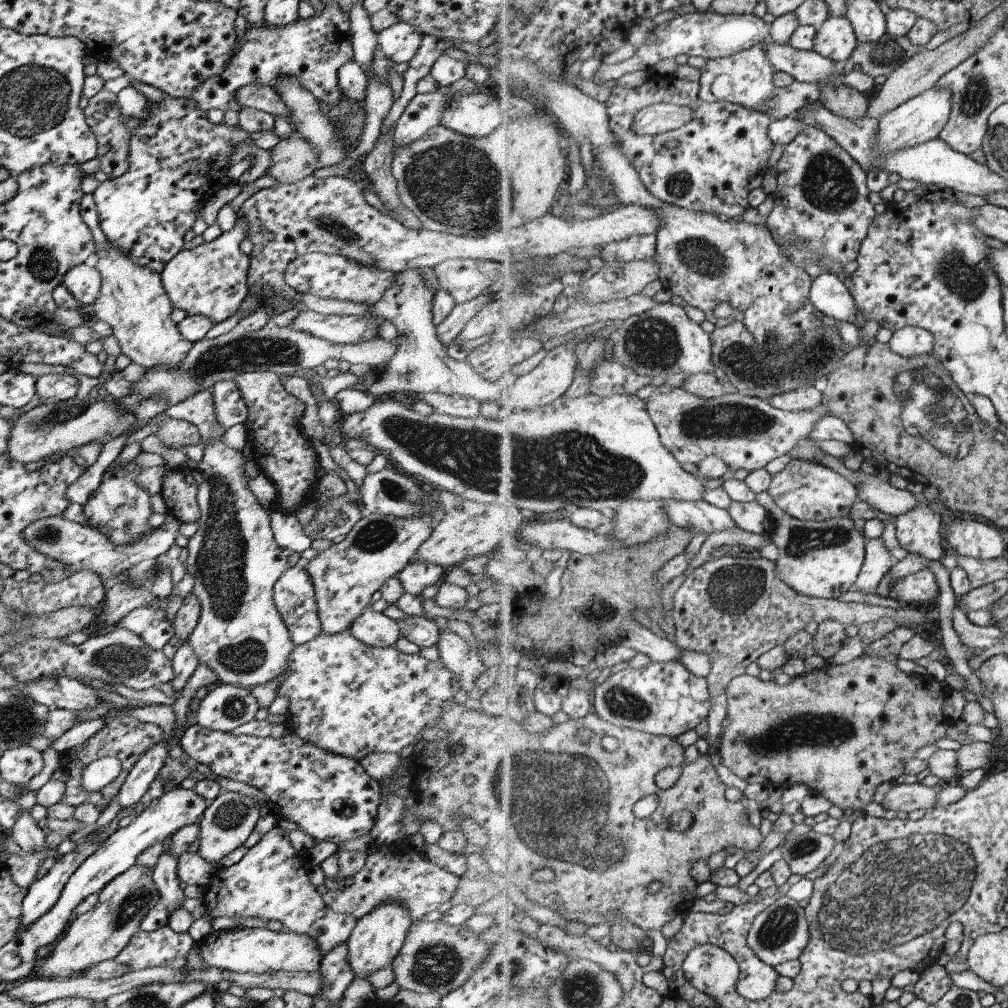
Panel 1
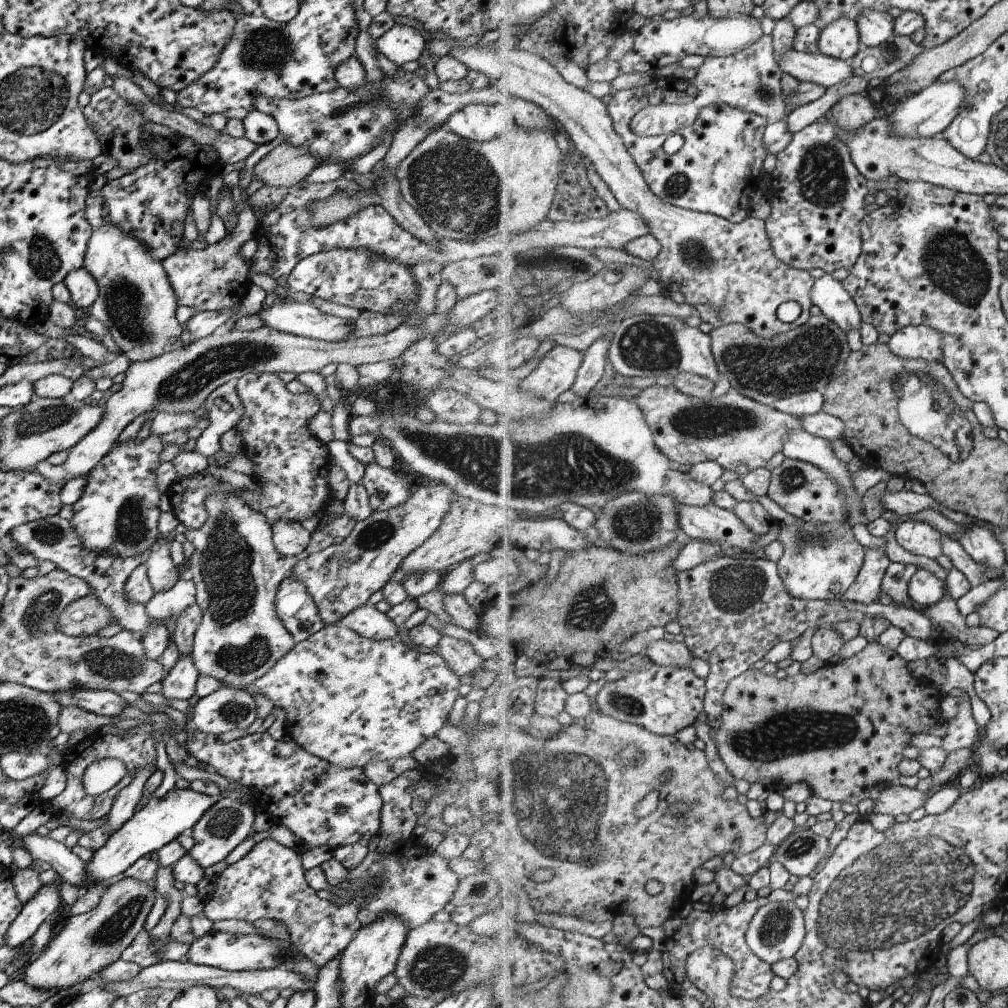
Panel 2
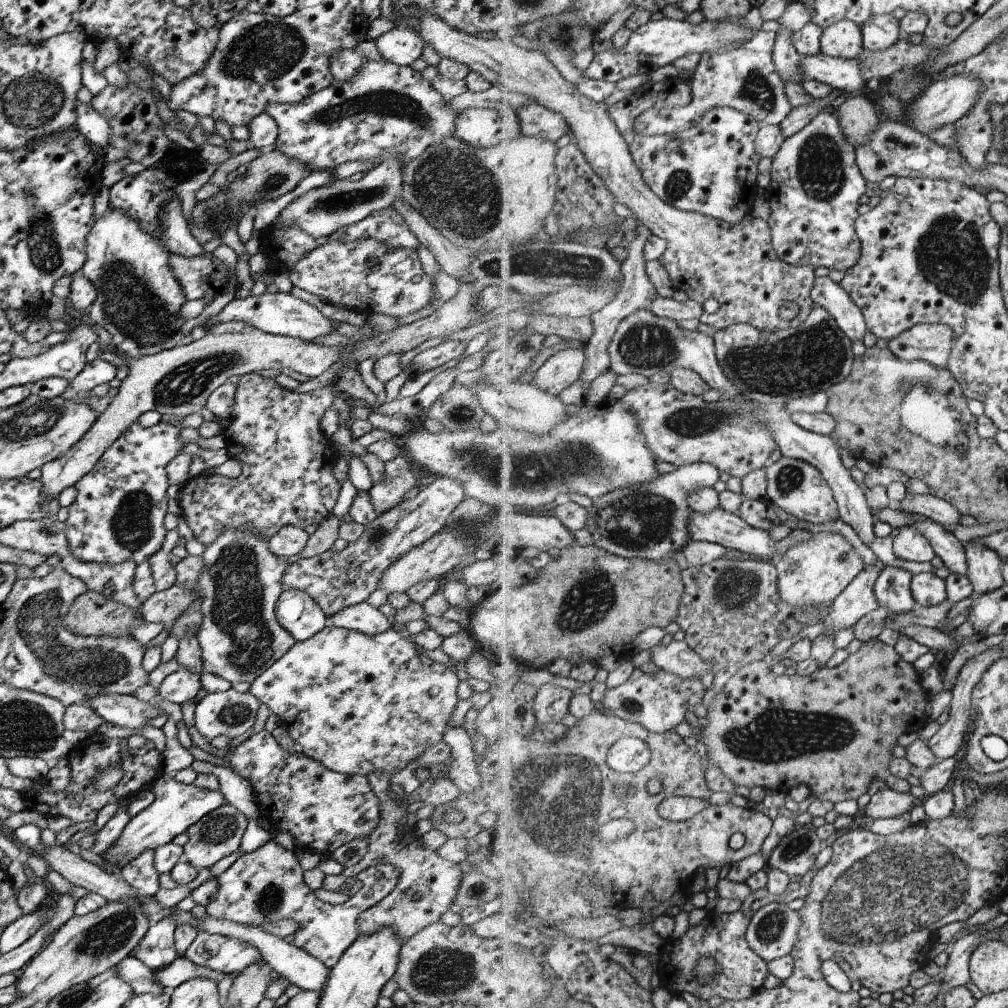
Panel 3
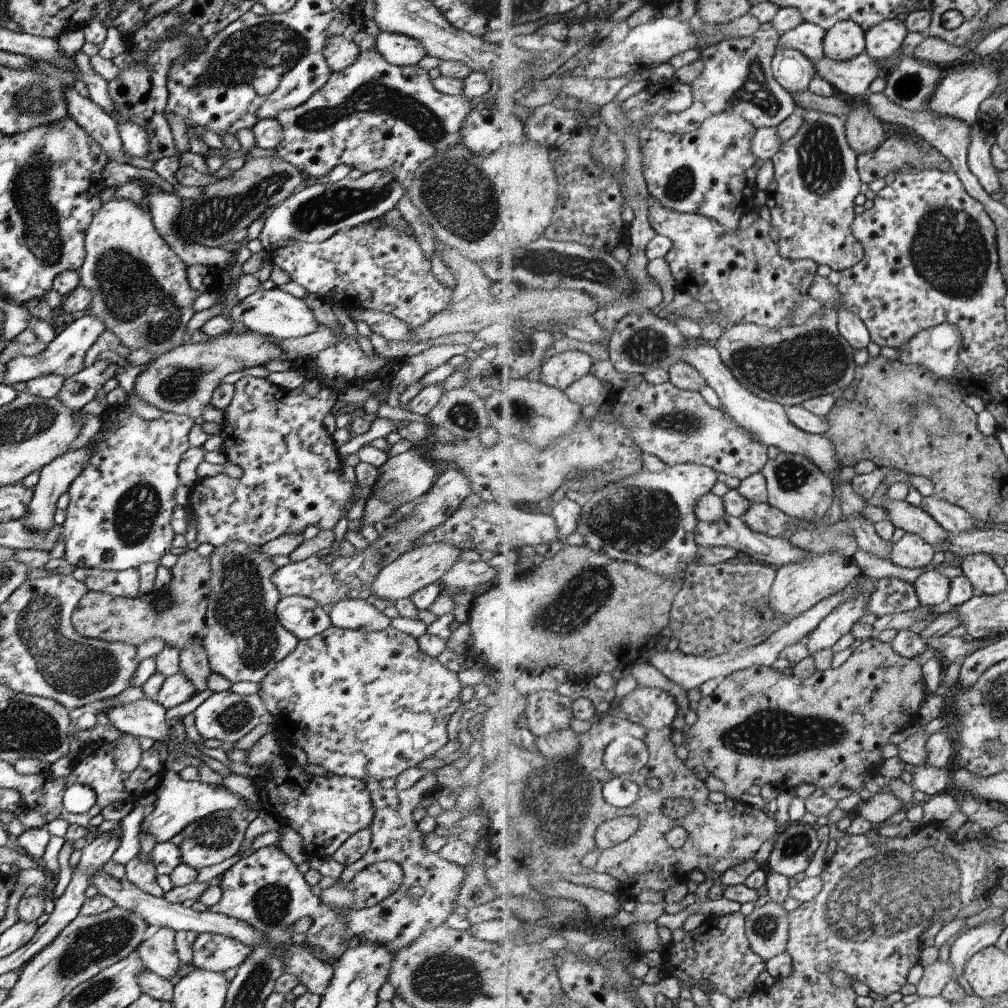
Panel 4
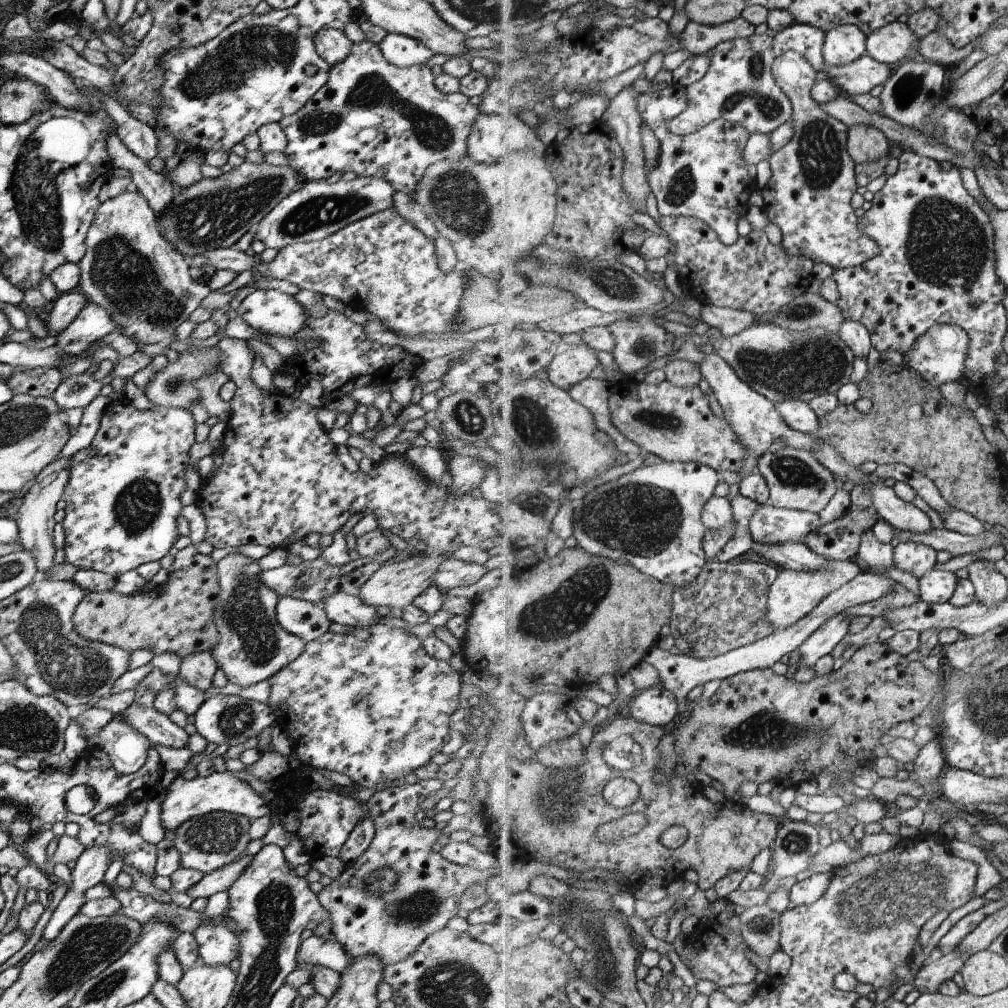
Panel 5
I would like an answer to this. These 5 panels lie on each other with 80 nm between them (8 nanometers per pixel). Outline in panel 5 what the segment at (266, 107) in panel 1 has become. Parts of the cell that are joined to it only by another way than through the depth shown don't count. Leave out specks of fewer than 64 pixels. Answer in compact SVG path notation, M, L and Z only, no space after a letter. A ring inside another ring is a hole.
M361 42L354 44L350 48L350 53L339 64L334 64L328 70L328 79L325 84L311 96L309 100L298 111L284 116L278 122L283 134L286 136L285 148L283 154L287 158L288 165L299 174L305 181L322 181L329 178L333 172L354 172L357 177L373 177L374 179L383 179L389 183L396 191L411 192L420 181L425 168L430 164L442 160L457 160L460 156L466 154L466 138L472 127L473 121L479 114L477 104L468 99L463 94L457 92L453 94L443 94L433 86L433 75L427 65L413 65L410 67L396 67L390 65L381 54L379 47L373 43Z

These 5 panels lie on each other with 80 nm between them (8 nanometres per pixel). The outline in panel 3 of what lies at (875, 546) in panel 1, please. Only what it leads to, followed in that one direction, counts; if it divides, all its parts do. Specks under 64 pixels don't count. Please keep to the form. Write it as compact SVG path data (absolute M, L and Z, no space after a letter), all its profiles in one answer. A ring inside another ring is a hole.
M879 559L865 566L860 575L831 604L832 611L825 620L824 633L833 635L838 628L855 626L866 614L879 608L875 587L885 567Z

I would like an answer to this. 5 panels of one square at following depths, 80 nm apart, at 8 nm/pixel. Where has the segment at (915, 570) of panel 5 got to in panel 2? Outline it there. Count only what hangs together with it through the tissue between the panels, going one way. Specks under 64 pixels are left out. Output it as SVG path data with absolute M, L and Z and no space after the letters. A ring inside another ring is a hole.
M905 519L898 525L896 537L913 555L937 560L943 554L941 532L927 522Z

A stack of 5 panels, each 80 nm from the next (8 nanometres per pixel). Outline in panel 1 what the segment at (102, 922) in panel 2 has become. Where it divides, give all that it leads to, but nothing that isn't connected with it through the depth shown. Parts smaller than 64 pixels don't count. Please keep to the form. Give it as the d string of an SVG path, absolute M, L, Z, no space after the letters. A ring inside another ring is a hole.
M135 863L114 876L98 892L95 906L68 922L63 934L50 947L49 954L37 962L32 976L44 979L82 976L85 968L114 959L138 930L140 920L160 901L151 873L146 866Z

